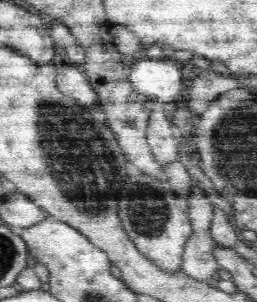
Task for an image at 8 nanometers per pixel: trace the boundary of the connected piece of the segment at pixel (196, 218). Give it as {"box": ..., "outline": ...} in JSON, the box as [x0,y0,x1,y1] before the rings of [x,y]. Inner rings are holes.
{"box":[181,179,220,284],"outline":[[[191,179],[190,194],[184,207],[187,219],[190,219],[191,233],[184,245],[181,269],[198,282],[215,284],[220,268],[213,254],[214,242],[210,233],[214,205],[199,185]]]}

